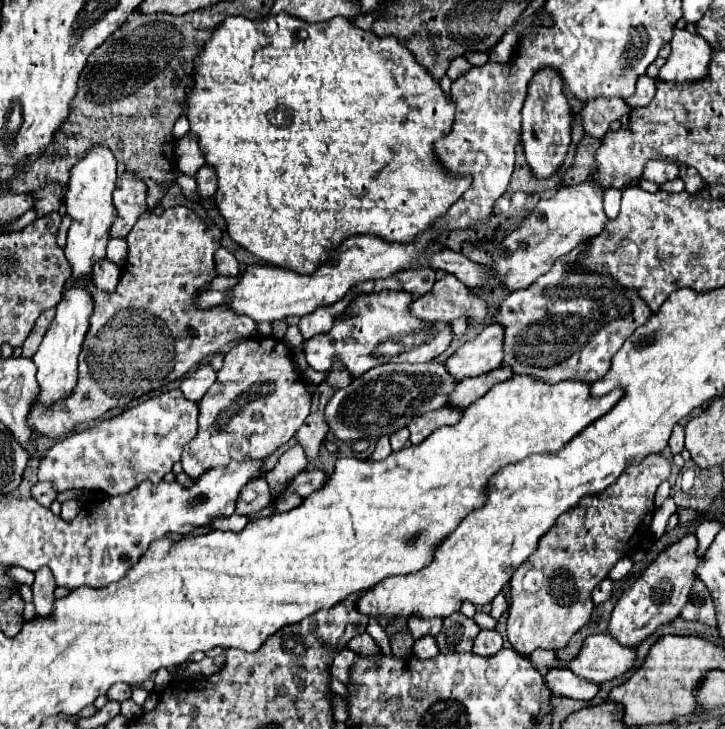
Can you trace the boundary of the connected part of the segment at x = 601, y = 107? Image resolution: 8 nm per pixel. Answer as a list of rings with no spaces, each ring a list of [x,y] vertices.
[[[614,97],[612,101],[588,101],[582,109],[584,131],[592,137],[602,139],[614,121],[620,121],[622,117],[630,115],[632,107],[618,97]]]

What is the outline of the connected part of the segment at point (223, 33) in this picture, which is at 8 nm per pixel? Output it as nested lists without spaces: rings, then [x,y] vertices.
[[[286,13],[262,19],[248,19],[242,15],[226,17],[194,59],[192,87],[186,87],[186,117],[190,121],[190,133],[198,137],[206,165],[216,171],[218,191],[214,195],[214,205],[226,219],[228,235],[248,253],[300,275],[314,271],[326,261],[326,249],[336,249],[350,235],[372,233],[386,241],[412,241],[412,237],[428,229],[436,217],[446,213],[470,185],[468,177],[448,177],[432,155],[434,141],[442,137],[442,133],[450,129],[450,121],[454,121],[454,107],[448,103],[448,95],[442,93],[438,81],[434,81],[394,37],[380,39],[372,31],[346,25],[342,17],[334,17],[322,25],[306,25],[306,21],[298,21]]]

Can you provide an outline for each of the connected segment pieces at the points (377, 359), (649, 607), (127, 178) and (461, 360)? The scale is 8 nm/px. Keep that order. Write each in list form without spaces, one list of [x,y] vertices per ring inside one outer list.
[[[356,291],[354,299],[344,311],[344,317],[336,319],[328,333],[320,333],[304,341],[308,365],[316,371],[328,373],[334,361],[340,361],[352,377],[360,377],[368,369],[382,363],[426,363],[434,357],[440,357],[452,341],[450,325],[426,325],[424,321],[410,317],[410,301],[414,301],[414,297],[406,295],[404,291]]]
[[[686,535],[680,541],[672,543],[654,559],[654,563],[642,573],[642,577],[618,599],[610,617],[608,631],[620,645],[636,647],[660,625],[666,625],[680,617],[680,611],[690,597],[692,585],[698,579],[696,569],[702,565],[702,561],[706,561],[704,555],[696,553],[696,549],[698,549],[696,535]]]
[[[120,173],[118,189],[114,193],[118,205],[118,221],[114,223],[114,237],[126,237],[136,225],[138,217],[146,211],[146,185],[132,173]]]
[[[488,325],[478,337],[466,341],[448,357],[452,377],[478,377],[496,369],[504,361],[504,329],[502,325]]]

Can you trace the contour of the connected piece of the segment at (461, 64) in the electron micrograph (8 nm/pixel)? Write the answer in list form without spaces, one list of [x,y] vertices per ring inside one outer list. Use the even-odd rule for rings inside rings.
[[[458,57],[458,59],[454,59],[454,61],[450,63],[450,67],[448,67],[448,73],[446,73],[446,75],[454,81],[454,79],[456,79],[456,77],[460,77],[462,73],[466,73],[466,69],[470,69],[470,67],[472,67],[472,65],[470,65],[464,57]]]

